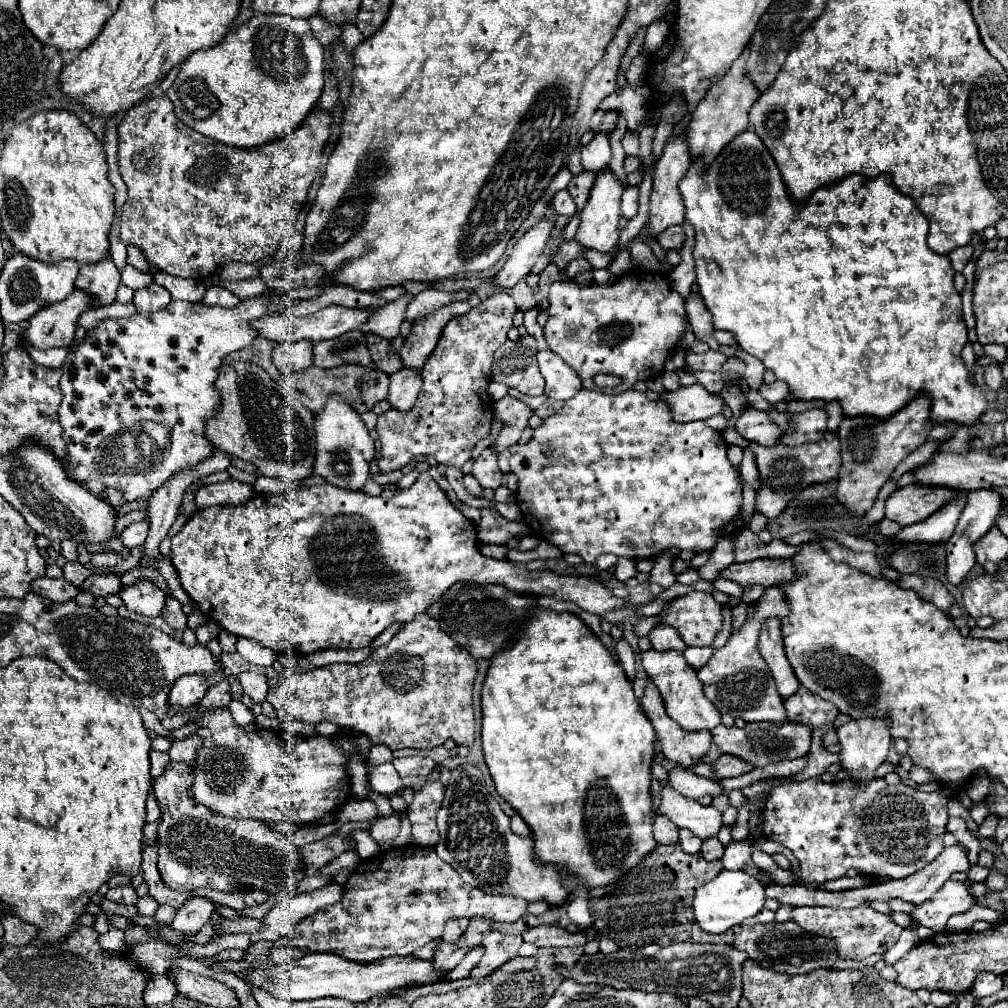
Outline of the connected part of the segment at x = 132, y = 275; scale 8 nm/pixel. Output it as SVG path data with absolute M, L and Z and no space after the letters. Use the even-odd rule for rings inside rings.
M125 266L123 272L121 272L121 282L133 290L139 290L139 288L145 288L153 282L153 274L149 272L141 272L133 266Z

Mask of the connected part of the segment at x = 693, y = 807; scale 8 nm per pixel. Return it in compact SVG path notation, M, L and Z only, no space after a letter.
M653 764L651 774L661 784L661 804L655 810L655 816L669 818L675 826L691 830L701 840L711 838L721 830L721 812L711 806L701 806L695 800L683 798L679 792L675 792L669 784L667 768L663 768L661 764Z

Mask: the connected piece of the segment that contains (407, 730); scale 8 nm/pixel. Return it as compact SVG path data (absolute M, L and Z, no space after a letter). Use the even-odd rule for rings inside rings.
M419 614L417 618L413 618L411 622L407 622L393 638L389 644L383 644L379 646L369 658L365 658L363 662L359 664L327 664L327 666L321 666L321 668L313 668L313 670L307 670L307 672L293 672L293 674L285 674L281 676L281 684L277 684L277 688L269 688L269 694L267 694L267 700L271 702L271 706L275 708L277 716L281 720L301 720L301 722L307 722L307 724L317 724L317 722L333 722L337 726L347 726L351 728L353 732L365 732L373 744L385 744L389 746L391 750L399 750L399 748L435 748L435 746L441 746L447 738L455 740L457 744L463 744L463 746L471 746L473 740L475 740L475 732L473 732L473 680L475 680L475 674L477 674L477 666L475 666L475 658L469 656L469 652L465 652L465 648L461 648L453 638L449 638L441 628L439 628L439 622L429 618L427 614Z

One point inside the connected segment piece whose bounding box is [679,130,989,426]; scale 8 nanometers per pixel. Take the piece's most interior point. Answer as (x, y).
(840, 297)

